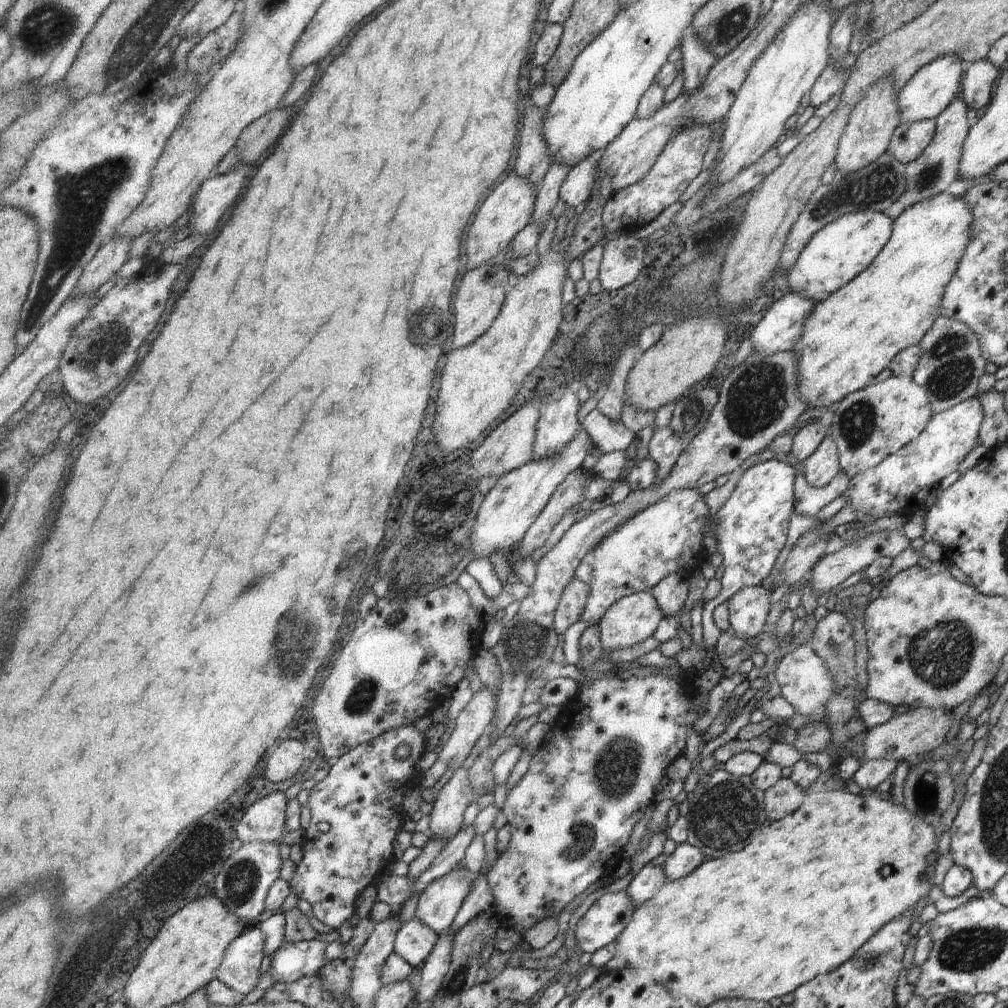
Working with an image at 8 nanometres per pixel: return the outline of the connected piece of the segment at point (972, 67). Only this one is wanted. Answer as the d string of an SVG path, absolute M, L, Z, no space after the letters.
M985 59L966 65L960 93L966 108L976 111L989 104L991 86L997 80L997 76L999 70Z

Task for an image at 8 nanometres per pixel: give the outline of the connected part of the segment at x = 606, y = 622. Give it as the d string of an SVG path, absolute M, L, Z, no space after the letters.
M652 591L635 593L616 602L599 622L600 636L605 650L619 650L640 644L655 636L661 620L664 619L663 610L659 606Z

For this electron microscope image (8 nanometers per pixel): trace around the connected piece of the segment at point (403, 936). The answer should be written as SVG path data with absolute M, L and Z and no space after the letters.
M419 918L407 922L401 927L396 938L394 952L399 954L411 966L420 968L437 944L438 933L431 930Z

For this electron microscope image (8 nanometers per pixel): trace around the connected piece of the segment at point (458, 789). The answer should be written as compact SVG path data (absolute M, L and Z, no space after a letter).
M456 769L439 790L429 820L430 840L453 840L461 832L463 814L475 799L469 769Z

